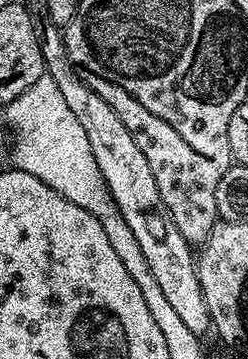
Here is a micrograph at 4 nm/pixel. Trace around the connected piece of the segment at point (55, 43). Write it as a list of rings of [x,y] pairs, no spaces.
[[[43,19],[37,25],[39,46],[45,66],[46,76],[57,83],[61,96],[73,111],[73,116],[81,123],[85,135],[89,138],[89,147],[93,151],[93,159],[97,159],[97,167],[115,200],[117,211],[125,223],[129,223],[129,231],[137,238],[141,247],[141,255],[145,255],[145,263],[149,263],[149,271],[153,271],[153,279],[161,286],[167,301],[175,308],[176,314],[201,339],[212,336],[213,326],[209,307],[205,303],[205,295],[199,282],[199,267],[193,247],[177,231],[177,223],[173,223],[171,212],[165,207],[161,195],[157,191],[157,179],[153,179],[153,161],[141,147],[137,147],[137,139],[131,129],[125,127],[121,115],[86,85],[72,69],[60,26],[50,19]]]

